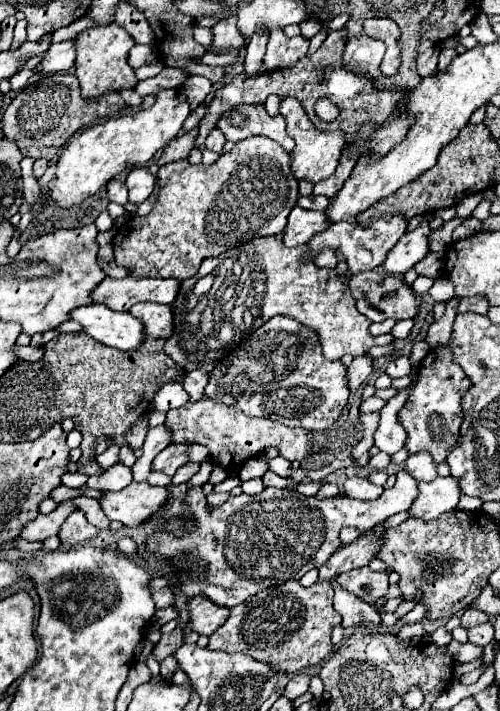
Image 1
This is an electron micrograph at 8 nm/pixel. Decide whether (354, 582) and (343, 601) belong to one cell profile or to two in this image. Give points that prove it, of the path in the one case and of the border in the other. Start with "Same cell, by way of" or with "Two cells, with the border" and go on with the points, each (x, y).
Two cells, with the border (337, 579), (337, 582), (345, 590), (349, 591), (351, 594), (354, 594), (358, 599), (363, 600), (363, 602), (372, 605)

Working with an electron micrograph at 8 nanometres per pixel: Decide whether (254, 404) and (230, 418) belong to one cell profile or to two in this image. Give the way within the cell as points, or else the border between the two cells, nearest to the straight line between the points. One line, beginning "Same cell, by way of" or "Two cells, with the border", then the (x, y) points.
Two cells, with the border (206, 397), (223, 401), (223, 404), (242, 410), (245, 414), (252, 417), (268, 418), (291, 428), (299, 427), (303, 429)

